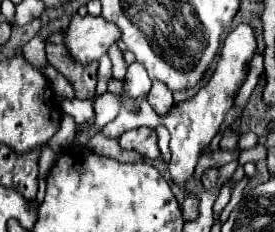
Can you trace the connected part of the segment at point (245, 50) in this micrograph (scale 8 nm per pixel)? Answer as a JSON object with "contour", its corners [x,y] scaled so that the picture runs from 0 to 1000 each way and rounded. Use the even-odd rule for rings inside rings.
{"contour":[[[884,95],[869,103],[855,129],[840,129],[811,181],[804,207],[804,250],[789,267],[789,293],[767,328],[767,345],[680,440],[644,448],[644,466],[629,457],[615,491],[593,500],[593,543],[607,543],[607,560],[622,569],[622,698],[615,698],[615,741],[622,767],[665,802],[680,784],[680,767],[702,759],[709,741],[709,707],[731,672],[731,655],[760,629],[760,612],[775,603],[775,586],[796,569],[796,543],[811,526],[818,483],[847,457],[855,431],[855,397],[869,388],[869,362],[884,362],[891,328],[898,328],[898,293],[913,250],[935,224],[935,155],[913,103]]]}

